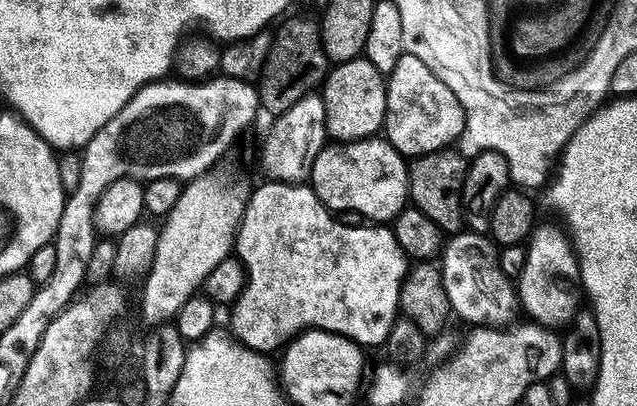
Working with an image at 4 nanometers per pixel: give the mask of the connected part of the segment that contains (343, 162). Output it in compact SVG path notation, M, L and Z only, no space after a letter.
M366 138L363 140L347 140L344 142L329 142L325 147L319 150L319 154L315 158L315 162L311 166L311 174L308 183L311 185L313 192L318 196L325 207L334 214L345 214L341 212L358 212L361 216L366 216L369 222L391 222L404 208L410 203L409 198L409 164L406 157L395 150L395 146L391 146L389 141L384 138Z

